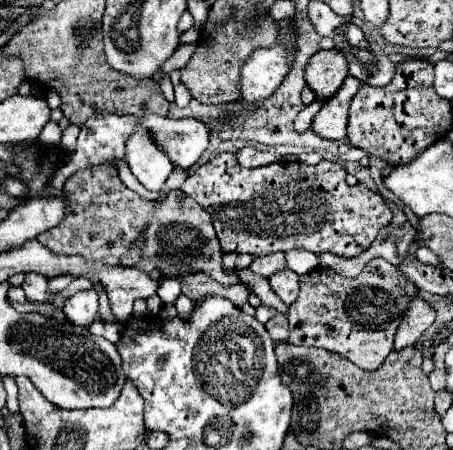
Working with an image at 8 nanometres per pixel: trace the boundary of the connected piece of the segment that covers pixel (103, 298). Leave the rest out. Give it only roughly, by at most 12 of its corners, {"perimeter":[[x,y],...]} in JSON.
{"perimeter":[[99,285],[99,316],[105,322],[117,322],[106,292]]}

